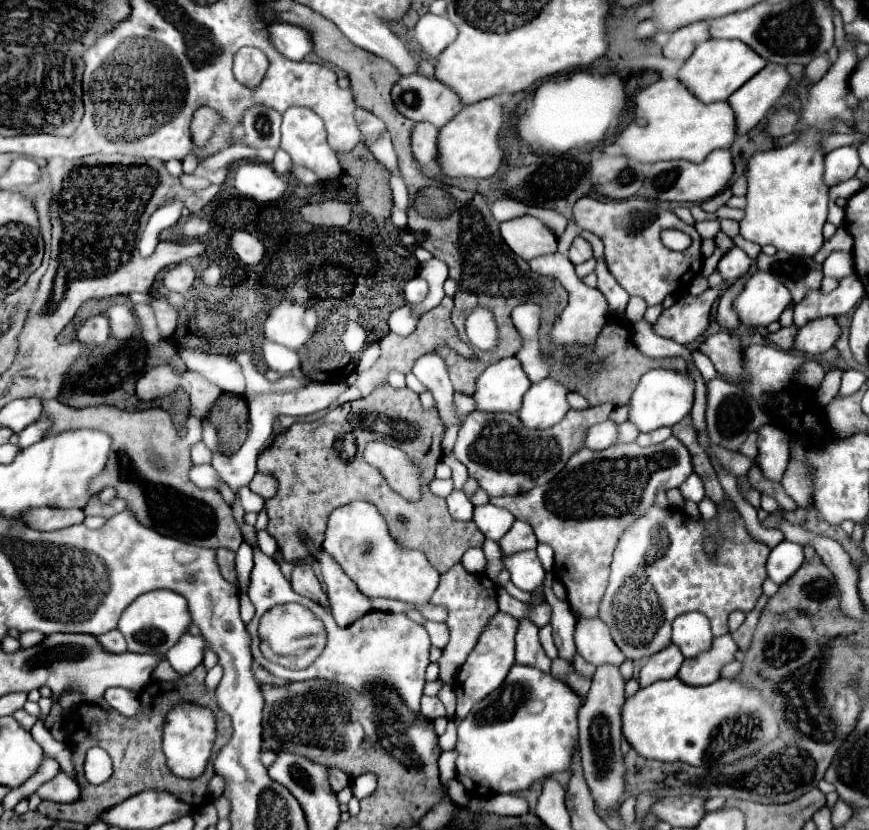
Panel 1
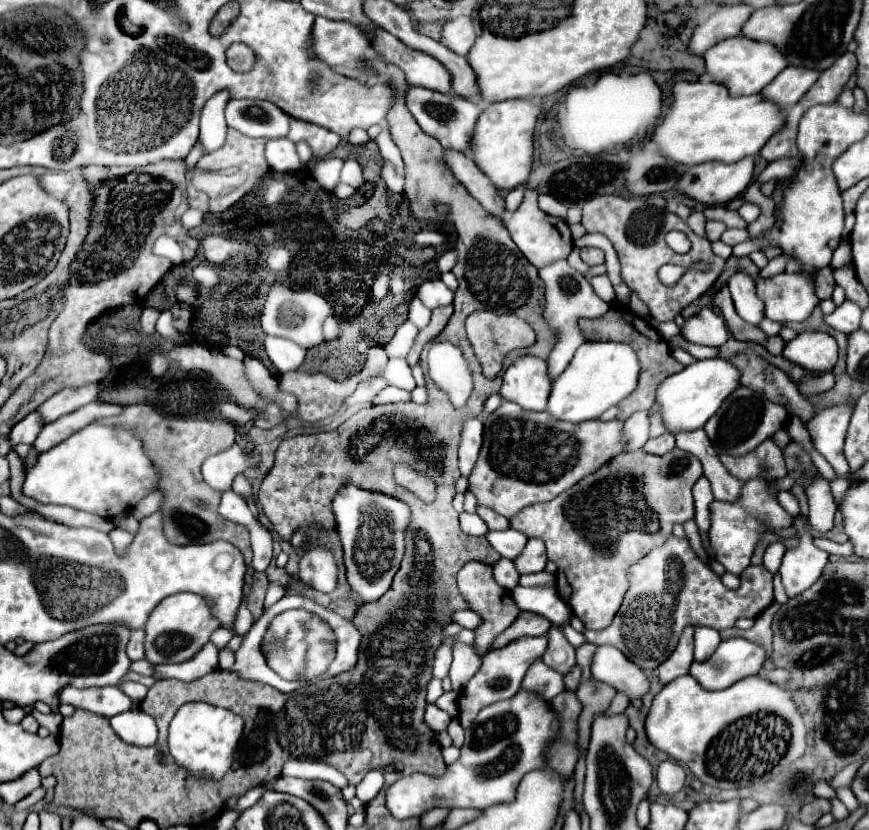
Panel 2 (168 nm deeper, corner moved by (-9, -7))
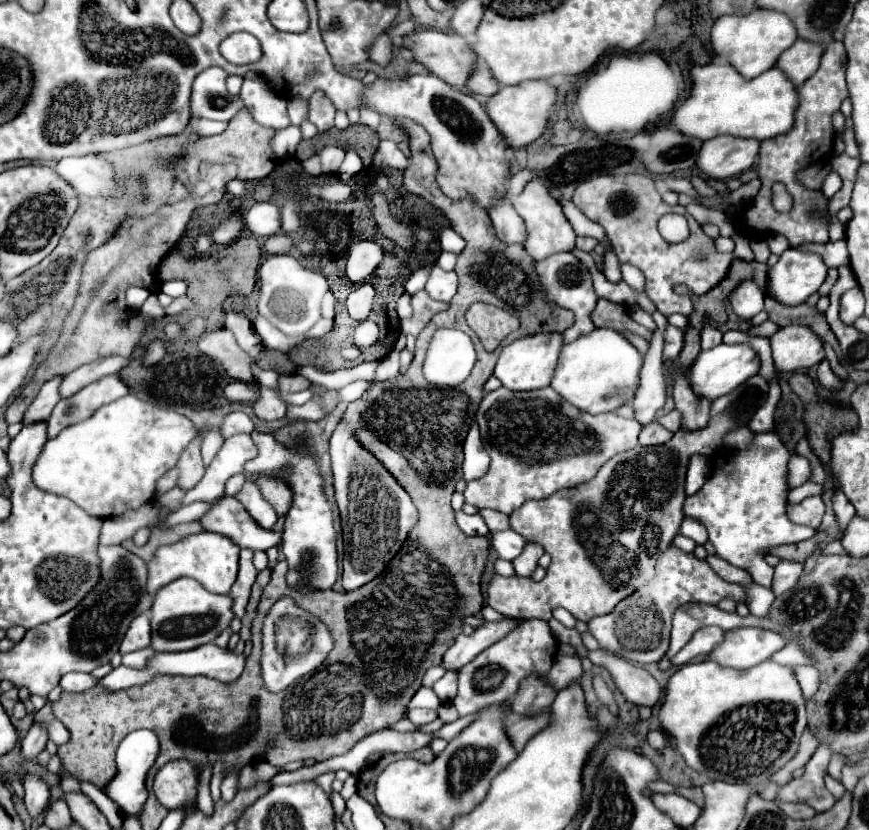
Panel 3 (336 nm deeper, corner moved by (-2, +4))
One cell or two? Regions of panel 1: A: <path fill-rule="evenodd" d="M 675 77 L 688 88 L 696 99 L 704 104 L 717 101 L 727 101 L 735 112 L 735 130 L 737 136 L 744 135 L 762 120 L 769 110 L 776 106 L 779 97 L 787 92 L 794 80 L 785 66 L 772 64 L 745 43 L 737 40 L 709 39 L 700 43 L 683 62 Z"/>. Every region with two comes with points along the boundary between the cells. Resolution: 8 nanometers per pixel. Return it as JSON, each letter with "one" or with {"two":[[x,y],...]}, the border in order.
{"A":{"two":[[767,62],[747,80],[727,100]]}}

